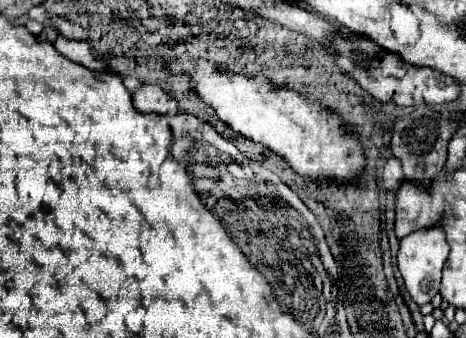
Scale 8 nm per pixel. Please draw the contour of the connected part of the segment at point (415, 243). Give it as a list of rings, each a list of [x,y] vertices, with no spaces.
[[[434,224],[432,228],[420,228],[406,238],[400,240],[400,252],[398,252],[398,268],[402,272],[406,290],[410,292],[412,300],[422,306],[432,300],[434,294],[438,294],[440,286],[440,272],[450,254],[450,246],[446,242],[446,232],[440,224]]]

